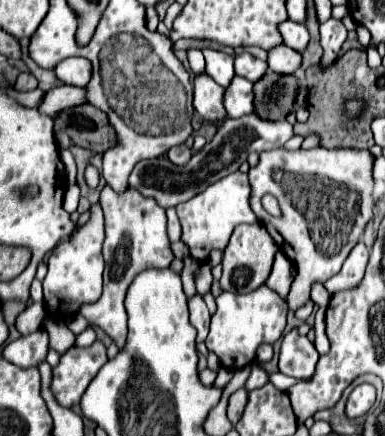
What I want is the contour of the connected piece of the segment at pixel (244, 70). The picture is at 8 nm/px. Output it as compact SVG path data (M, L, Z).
M248 52L234 56L234 72L248 78L250 82L256 82L258 76L262 76L266 70L268 70L268 64L250 56Z

